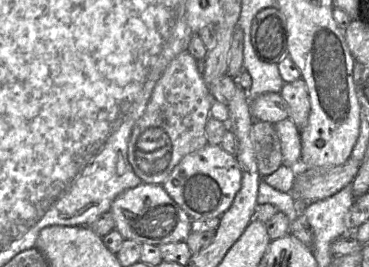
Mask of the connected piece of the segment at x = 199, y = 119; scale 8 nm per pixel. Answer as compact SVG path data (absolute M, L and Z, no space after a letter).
M183 52L168 65L156 83L144 114L133 126L128 143L128 162L146 184L163 185L174 167L188 154L205 147L206 122L213 98L198 70L197 61Z

